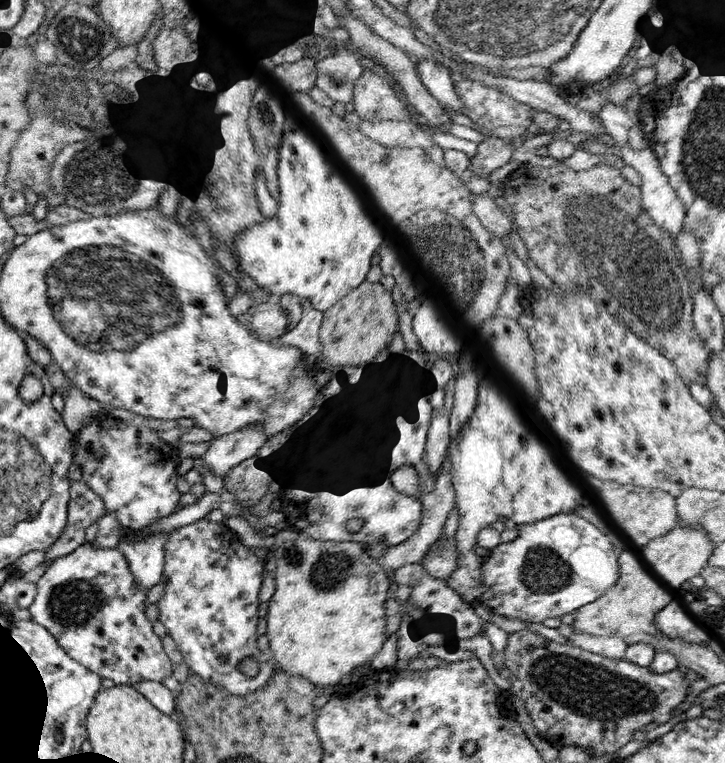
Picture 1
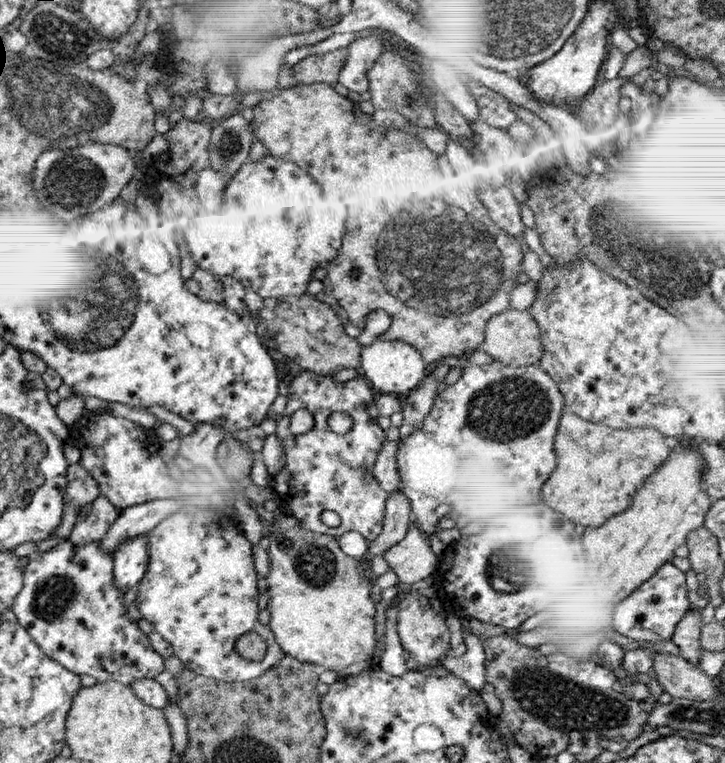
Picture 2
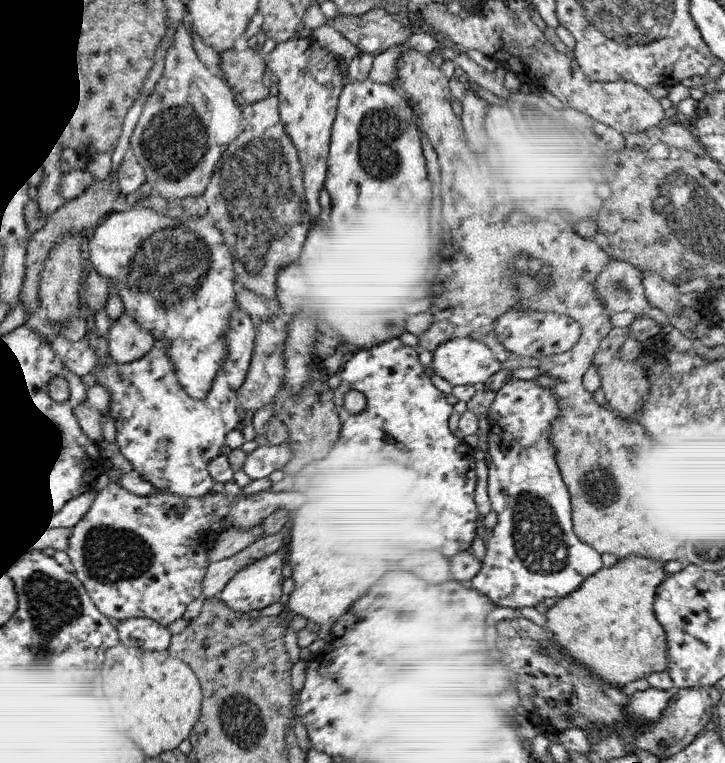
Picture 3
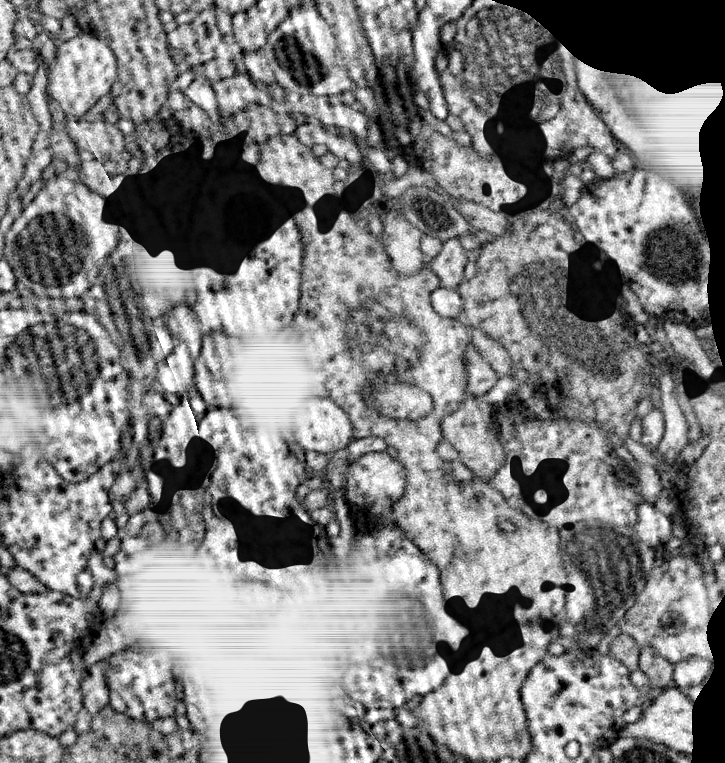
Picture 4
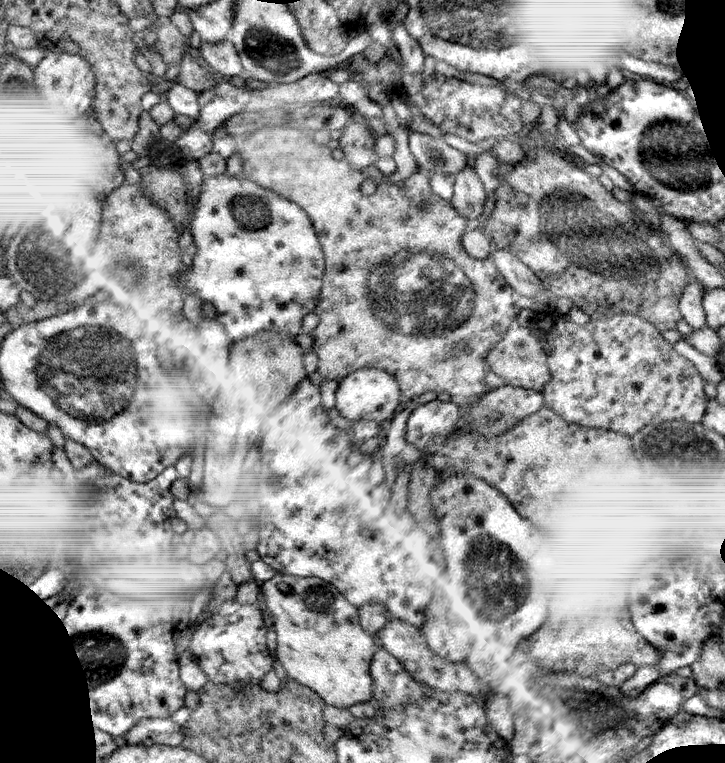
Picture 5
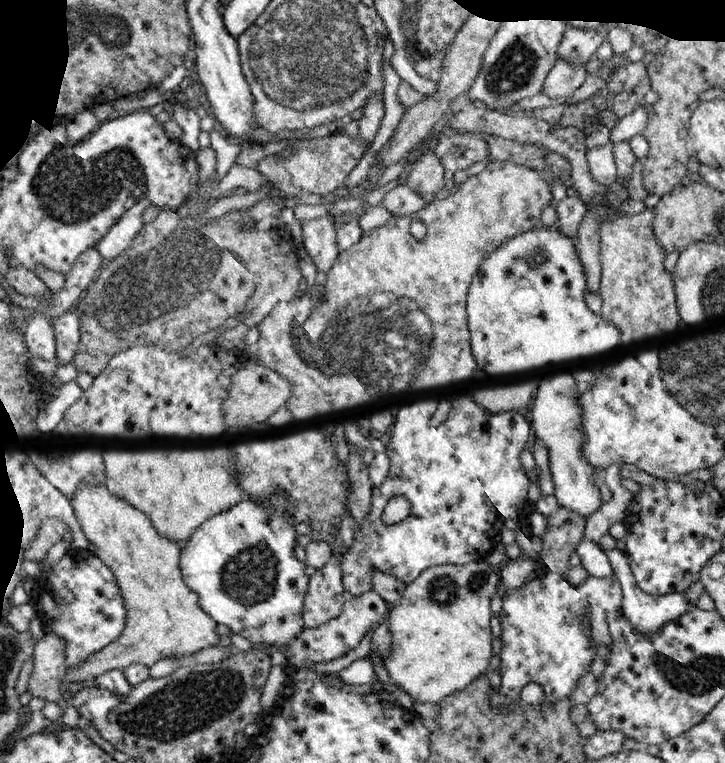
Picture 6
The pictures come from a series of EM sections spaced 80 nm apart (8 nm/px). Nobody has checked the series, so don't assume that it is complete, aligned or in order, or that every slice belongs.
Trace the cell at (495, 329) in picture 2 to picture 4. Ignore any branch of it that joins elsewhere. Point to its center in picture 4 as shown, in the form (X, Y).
(469, 430)

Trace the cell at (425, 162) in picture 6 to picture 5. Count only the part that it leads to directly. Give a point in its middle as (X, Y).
(357, 144)

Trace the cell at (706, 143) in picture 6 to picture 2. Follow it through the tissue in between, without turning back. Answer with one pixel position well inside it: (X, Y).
(111, 8)

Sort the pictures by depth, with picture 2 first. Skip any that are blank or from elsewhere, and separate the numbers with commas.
2, 1, 6, 5, 4, 3

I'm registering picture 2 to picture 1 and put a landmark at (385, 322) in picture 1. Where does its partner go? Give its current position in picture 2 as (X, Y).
(331, 342)

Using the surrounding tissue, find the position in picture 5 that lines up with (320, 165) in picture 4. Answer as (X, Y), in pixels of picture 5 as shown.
(313, 146)

